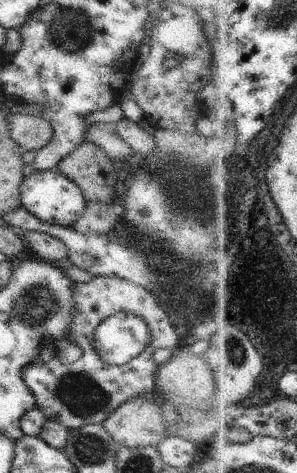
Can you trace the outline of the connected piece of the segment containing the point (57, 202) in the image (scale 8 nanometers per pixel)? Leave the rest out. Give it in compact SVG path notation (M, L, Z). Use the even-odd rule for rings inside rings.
M58 167L46 172L34 171L32 175L22 179L19 189L21 206L24 206L38 220L51 225L73 227L82 218L87 205L80 188L68 180L67 176L60 174Z

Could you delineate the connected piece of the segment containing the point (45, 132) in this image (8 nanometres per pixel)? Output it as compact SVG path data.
M9 114L10 136L19 144L22 151L37 152L46 148L54 138L54 128L48 120L34 115Z

